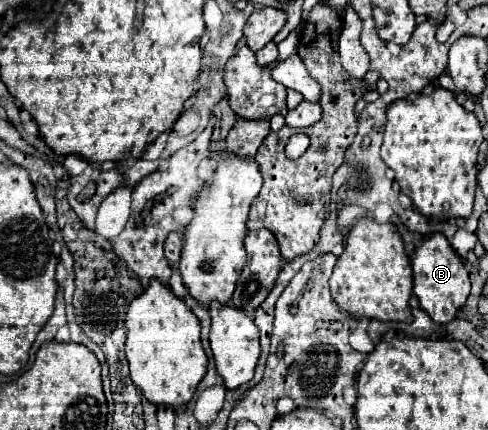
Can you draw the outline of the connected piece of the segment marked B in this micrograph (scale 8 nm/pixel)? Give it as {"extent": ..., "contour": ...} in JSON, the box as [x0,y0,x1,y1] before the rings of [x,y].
{"extent":[410,232,470,324],"contour":[[[434,232],[424,236],[422,244],[410,256],[412,270],[414,270],[414,294],[422,306],[430,314],[430,318],[438,324],[446,324],[456,318],[456,312],[462,308],[470,294],[470,280],[468,270],[464,268],[462,258],[452,250],[450,242],[444,234]]]}

